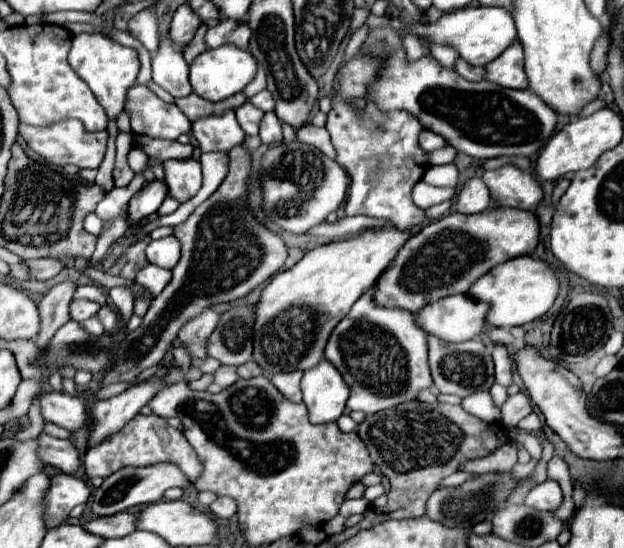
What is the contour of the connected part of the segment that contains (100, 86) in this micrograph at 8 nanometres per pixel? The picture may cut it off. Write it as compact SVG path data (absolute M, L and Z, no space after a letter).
M77 34L73 36L73 46L69 52L69 64L75 70L75 74L87 82L87 86L93 90L97 102L103 106L107 118L109 118L109 139L107 142L107 151L104 159L98 168L95 183L98 184L106 193L114 188L112 172L114 168L117 137L117 116L123 112L123 102L127 90L135 84L137 72L139 72L139 58L133 48L125 48L101 34Z

